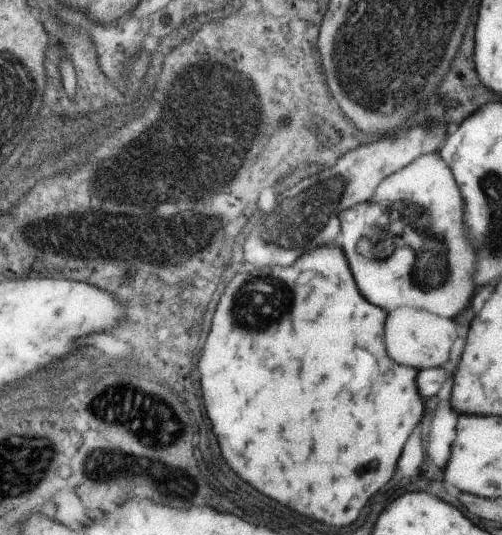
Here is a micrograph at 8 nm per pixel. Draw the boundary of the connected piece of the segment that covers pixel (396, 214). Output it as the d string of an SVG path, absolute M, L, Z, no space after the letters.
M438 152L414 159L409 166L385 179L369 202L350 208L351 211L343 215L343 239L339 239L339 245L347 251L347 259L351 259L351 267L355 267L355 279L359 279L359 287L363 287L363 295L367 295L371 303L383 307L385 311L397 307L419 307L449 319L459 319L459 315L475 303L477 257L465 235L462 191L452 169Z

